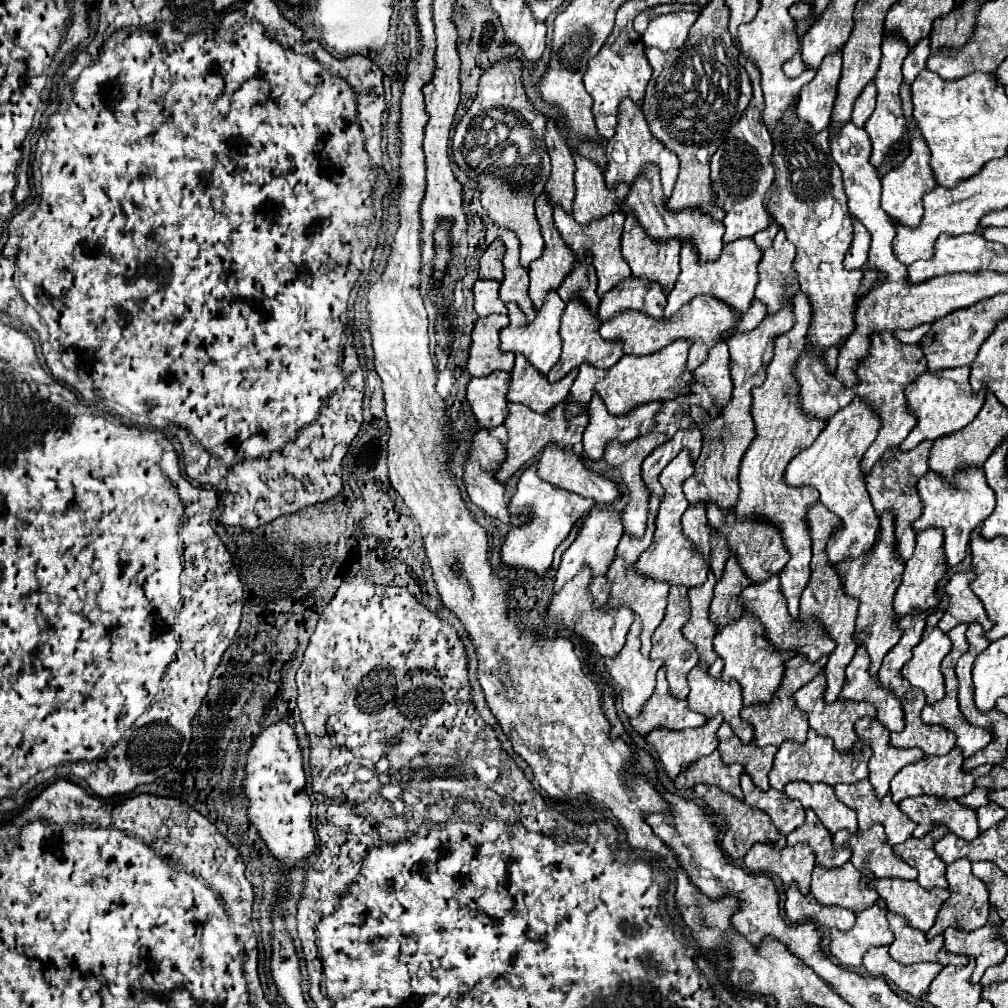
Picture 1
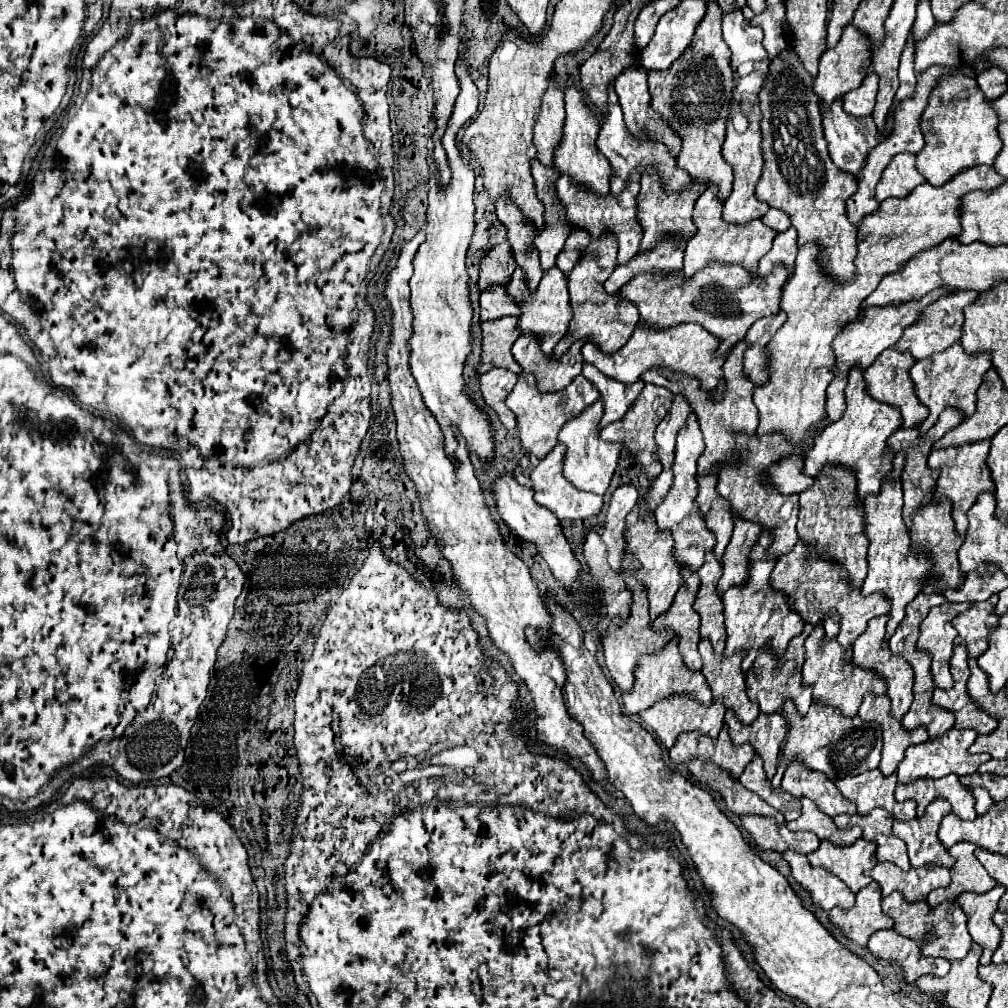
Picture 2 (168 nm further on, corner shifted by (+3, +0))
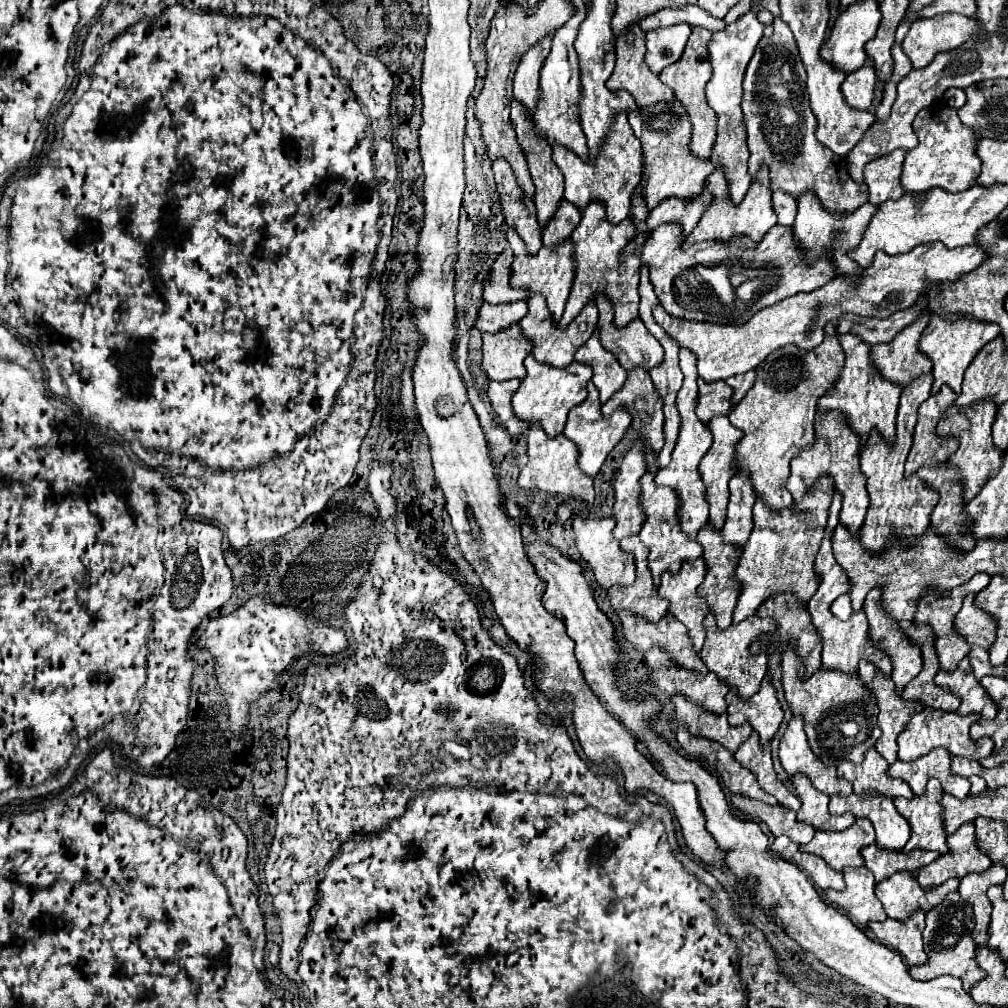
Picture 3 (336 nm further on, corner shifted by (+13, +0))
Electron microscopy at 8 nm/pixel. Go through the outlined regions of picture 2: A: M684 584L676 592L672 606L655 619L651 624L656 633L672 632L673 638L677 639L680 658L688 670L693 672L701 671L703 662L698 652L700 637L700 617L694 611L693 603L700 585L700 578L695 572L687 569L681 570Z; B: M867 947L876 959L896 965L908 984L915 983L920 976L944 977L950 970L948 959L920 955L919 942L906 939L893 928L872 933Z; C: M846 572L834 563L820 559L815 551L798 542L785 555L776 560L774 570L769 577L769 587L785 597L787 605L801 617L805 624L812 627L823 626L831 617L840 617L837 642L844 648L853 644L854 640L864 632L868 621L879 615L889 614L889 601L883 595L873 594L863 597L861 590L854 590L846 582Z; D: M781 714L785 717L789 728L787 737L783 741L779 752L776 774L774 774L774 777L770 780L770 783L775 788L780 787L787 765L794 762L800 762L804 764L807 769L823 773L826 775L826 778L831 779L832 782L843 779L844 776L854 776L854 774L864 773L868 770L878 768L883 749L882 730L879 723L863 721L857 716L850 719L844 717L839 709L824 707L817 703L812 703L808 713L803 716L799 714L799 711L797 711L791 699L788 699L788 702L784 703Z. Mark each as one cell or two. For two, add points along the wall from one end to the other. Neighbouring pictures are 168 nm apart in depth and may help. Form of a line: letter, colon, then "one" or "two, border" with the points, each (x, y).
A: one
B: one
C: one
D: one

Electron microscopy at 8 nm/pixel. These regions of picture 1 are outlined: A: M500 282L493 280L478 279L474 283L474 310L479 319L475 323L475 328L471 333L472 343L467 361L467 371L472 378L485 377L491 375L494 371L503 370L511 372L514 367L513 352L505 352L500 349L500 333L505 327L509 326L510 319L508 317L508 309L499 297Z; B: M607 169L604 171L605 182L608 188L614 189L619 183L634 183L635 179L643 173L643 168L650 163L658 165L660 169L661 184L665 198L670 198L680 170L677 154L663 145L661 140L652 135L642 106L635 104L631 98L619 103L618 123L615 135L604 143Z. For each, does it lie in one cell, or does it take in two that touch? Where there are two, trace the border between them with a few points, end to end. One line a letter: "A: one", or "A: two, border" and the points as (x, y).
A: two, border (507, 315), (491, 313), (479, 318)
B: one

